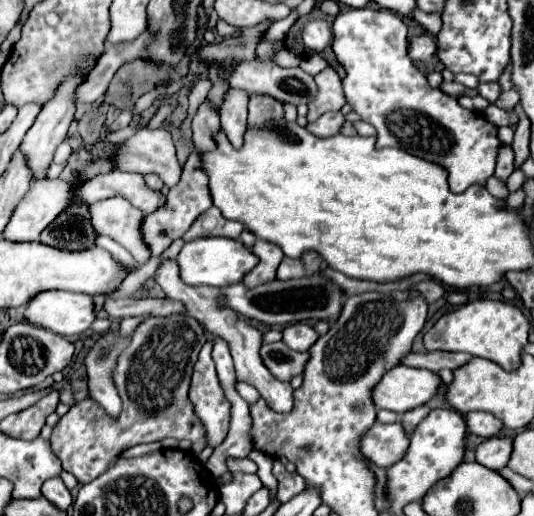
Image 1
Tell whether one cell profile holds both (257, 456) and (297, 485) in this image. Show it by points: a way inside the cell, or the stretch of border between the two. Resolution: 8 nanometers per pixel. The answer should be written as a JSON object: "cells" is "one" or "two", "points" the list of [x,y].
{"cells":"two","points":[[274,458],[274,468],[272,469],[272,473],[274,474],[274,477],[276,477],[276,479],[278,480],[277,501]]}

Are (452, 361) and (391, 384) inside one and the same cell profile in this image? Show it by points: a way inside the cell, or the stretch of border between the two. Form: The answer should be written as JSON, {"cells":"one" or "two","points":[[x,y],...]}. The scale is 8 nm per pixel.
{"cells":"two","points":[[401,364],[409,365],[410,367],[429,369],[430,371],[439,373]]}

